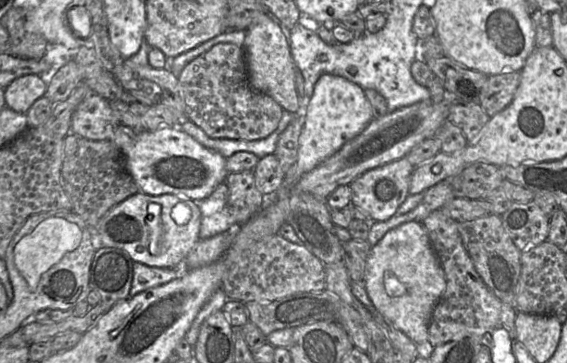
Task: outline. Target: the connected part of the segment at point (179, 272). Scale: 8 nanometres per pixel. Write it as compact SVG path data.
M140 262L133 263L133 281L130 289L130 297L147 289L166 284L181 277L187 268L179 265L173 269L150 267Z

